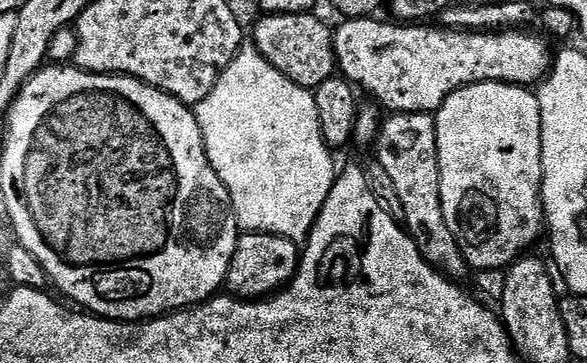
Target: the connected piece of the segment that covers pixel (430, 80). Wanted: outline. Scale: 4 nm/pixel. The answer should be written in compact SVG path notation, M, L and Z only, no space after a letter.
M370 18L368 20L346 20L340 21L341 25L336 25L333 33L333 49L337 55L337 67L340 75L348 80L350 84L356 86L362 93L366 92L369 96L374 96L383 107L389 108L390 113L395 112L427 112L436 113L441 103L455 90L464 88L467 84L484 84L487 80L495 80L499 84L519 84L522 86L533 86L545 79L551 71L551 65L555 59L554 53L549 53L548 44L539 36L535 36L529 30L490 30L487 32L462 32L452 28L440 26L406 26L401 22L384 24L381 18Z

